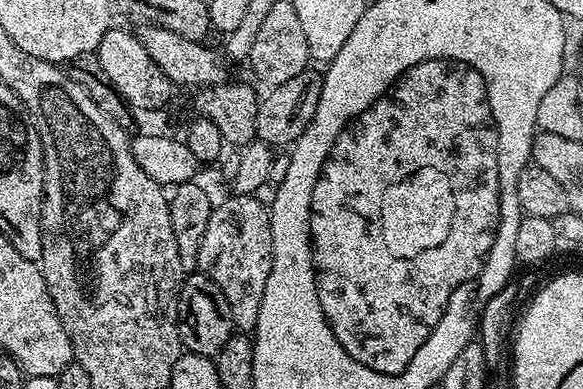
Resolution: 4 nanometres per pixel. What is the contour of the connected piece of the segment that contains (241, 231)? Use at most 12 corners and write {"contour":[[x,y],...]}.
{"contour":[[218,201],[197,270],[249,332],[273,271],[270,207]]}

